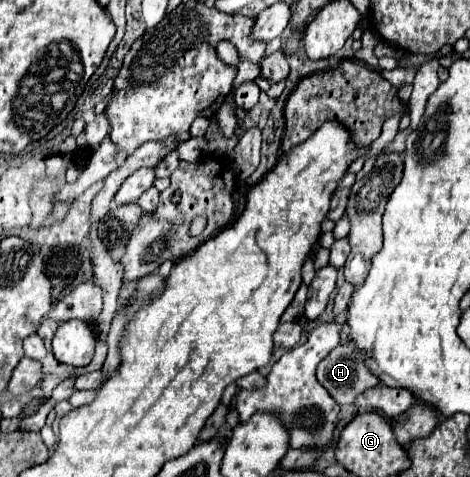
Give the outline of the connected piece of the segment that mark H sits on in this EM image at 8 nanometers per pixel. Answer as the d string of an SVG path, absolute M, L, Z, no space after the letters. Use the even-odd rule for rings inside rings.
M352 343L338 345L334 351L330 351L320 361L316 379L338 405L350 405L362 391L378 385L376 377L368 373L364 357L352 351Z

